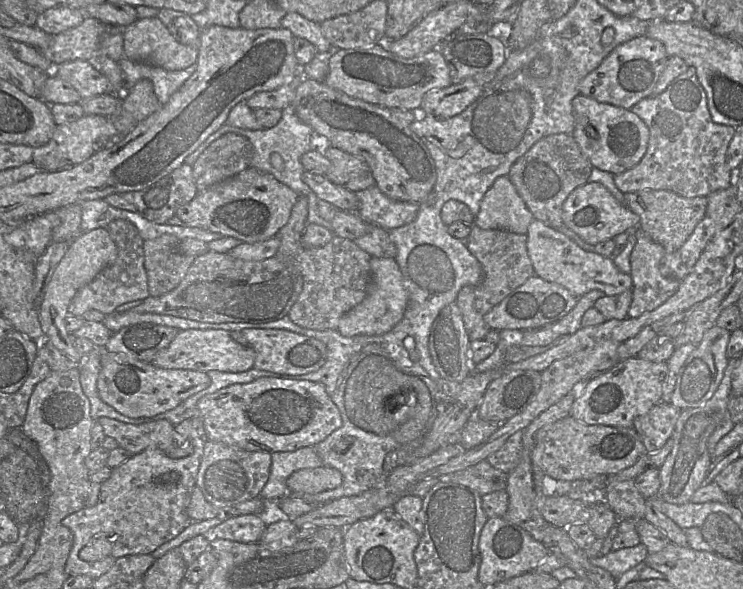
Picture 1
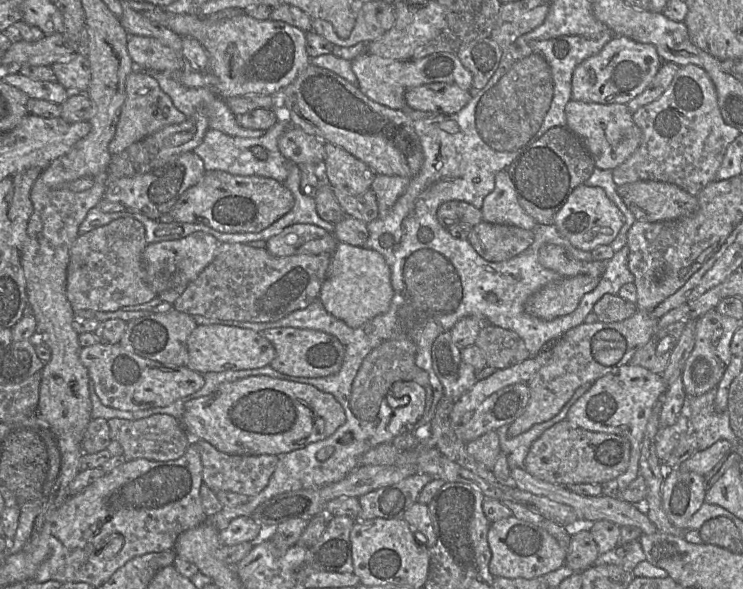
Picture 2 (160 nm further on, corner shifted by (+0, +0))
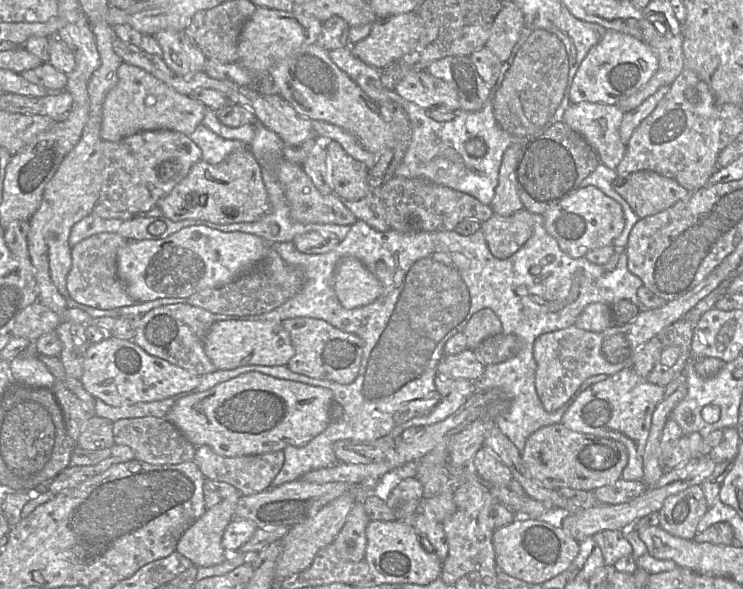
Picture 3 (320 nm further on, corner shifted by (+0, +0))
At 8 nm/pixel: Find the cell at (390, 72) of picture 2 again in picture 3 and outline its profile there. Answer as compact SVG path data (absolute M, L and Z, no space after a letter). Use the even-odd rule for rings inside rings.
M447 56L432 62L428 73L450 84L457 92L460 110L474 112L485 104L490 89L467 56Z

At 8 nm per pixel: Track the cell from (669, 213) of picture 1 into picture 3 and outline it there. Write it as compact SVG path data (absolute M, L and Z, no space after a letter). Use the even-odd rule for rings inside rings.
M652 171L617 175L612 186L639 218L661 212L691 194L674 179Z

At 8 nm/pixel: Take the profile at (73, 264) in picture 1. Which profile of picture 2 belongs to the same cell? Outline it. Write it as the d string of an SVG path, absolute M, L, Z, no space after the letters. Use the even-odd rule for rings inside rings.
M95 344L80 349L79 358L87 368L90 381L101 403L122 411L147 410L155 407L165 407L176 400L199 391L205 384L204 376L187 366L165 366L160 362L142 358L120 344Z

